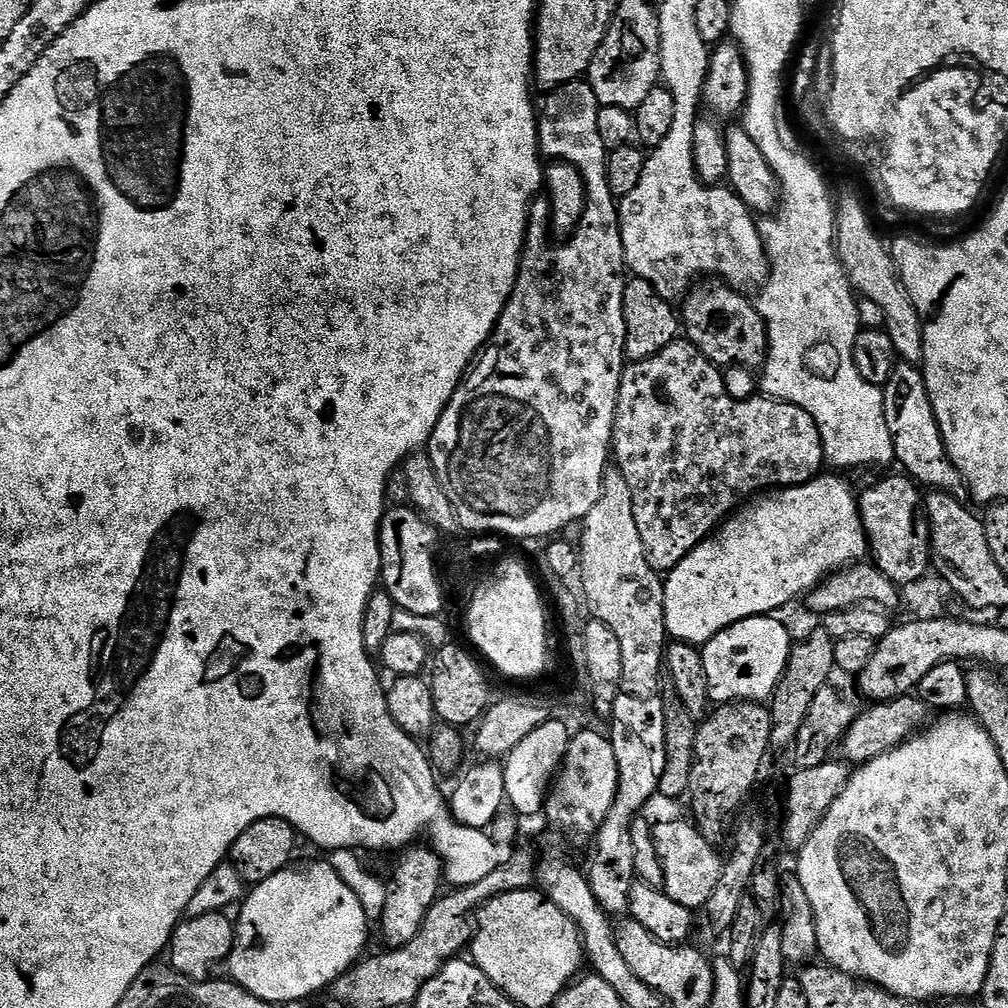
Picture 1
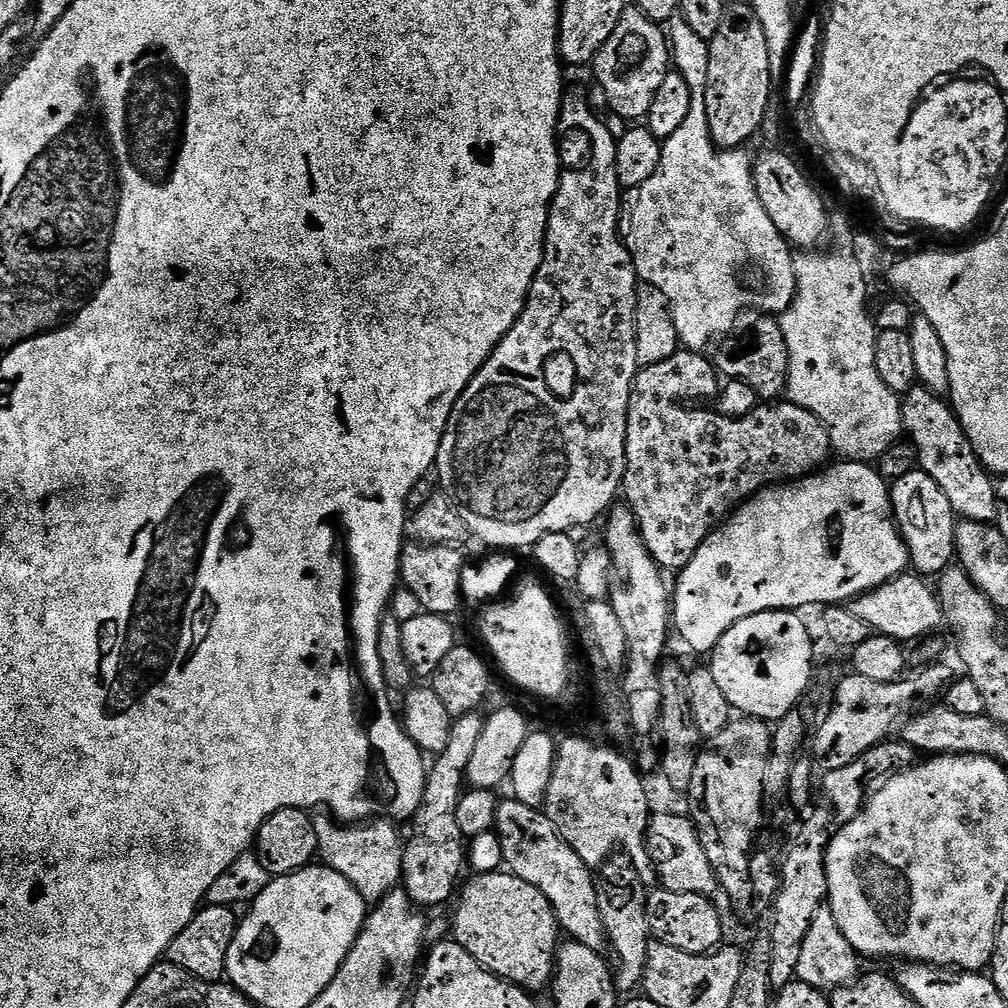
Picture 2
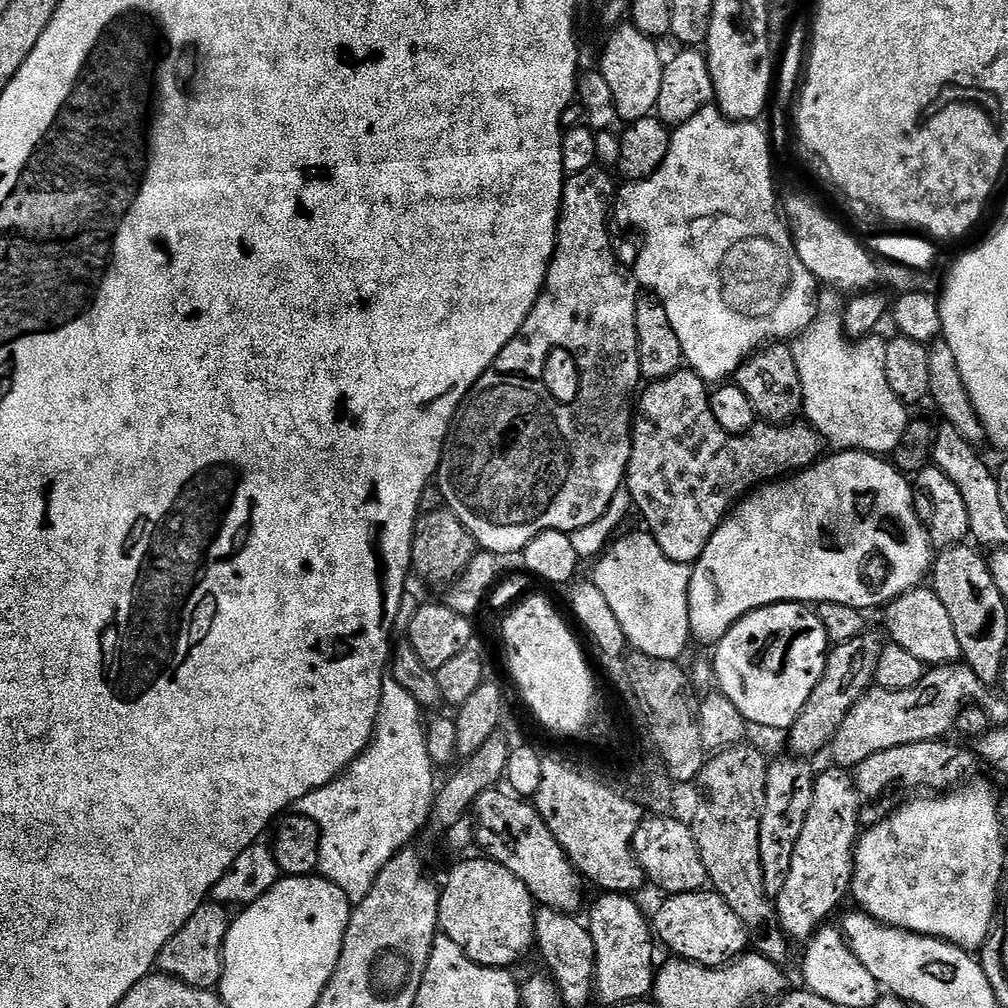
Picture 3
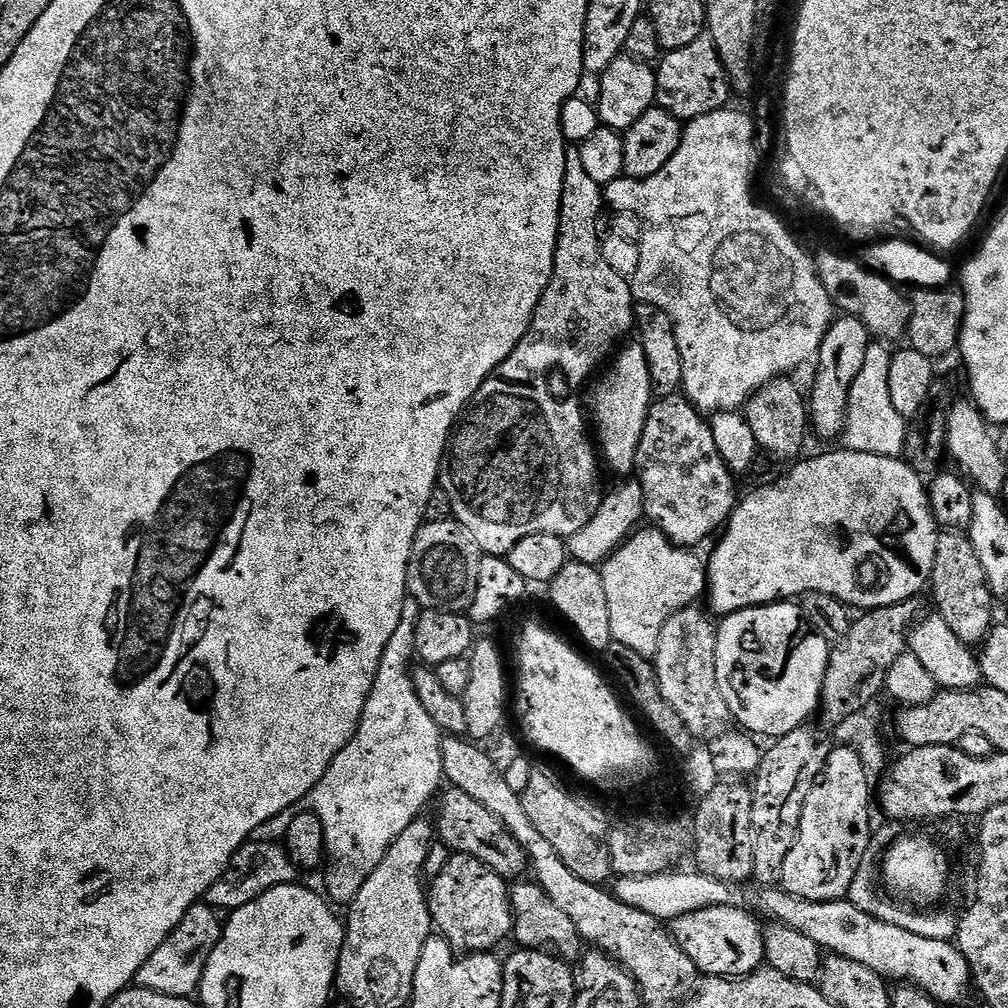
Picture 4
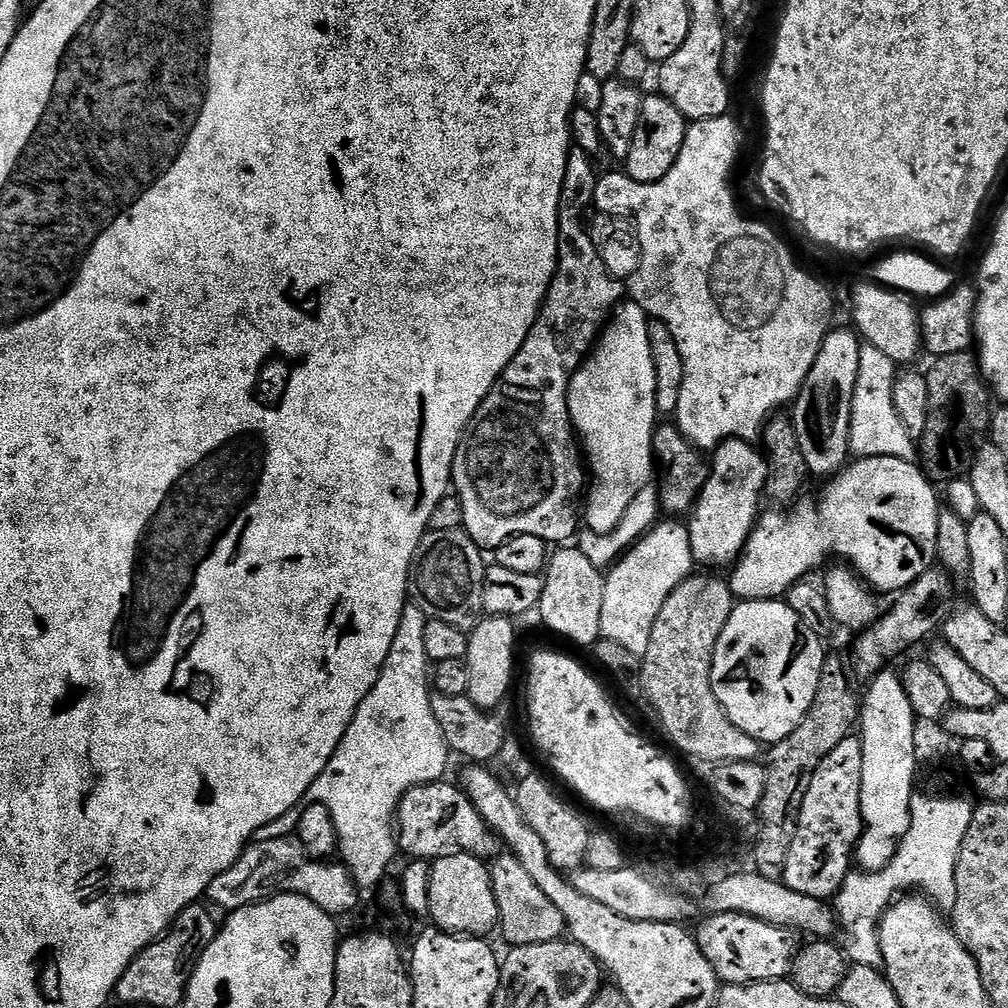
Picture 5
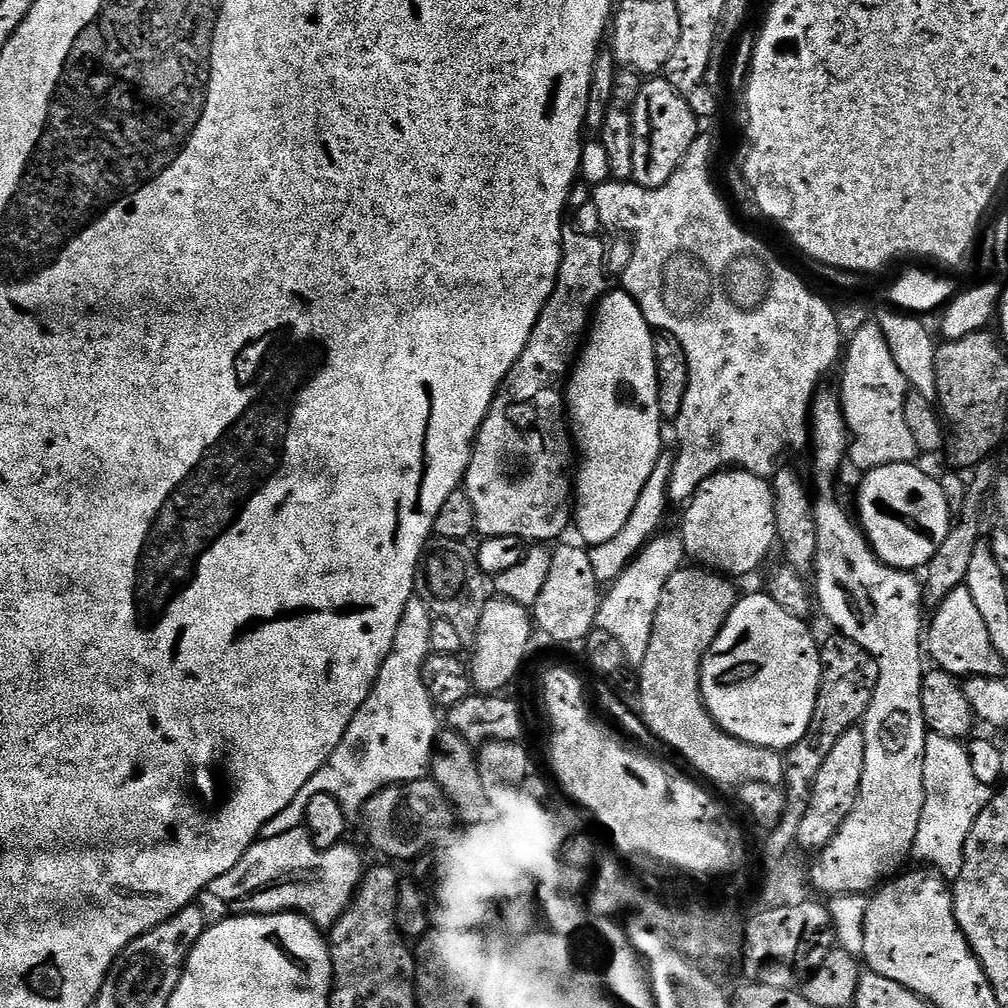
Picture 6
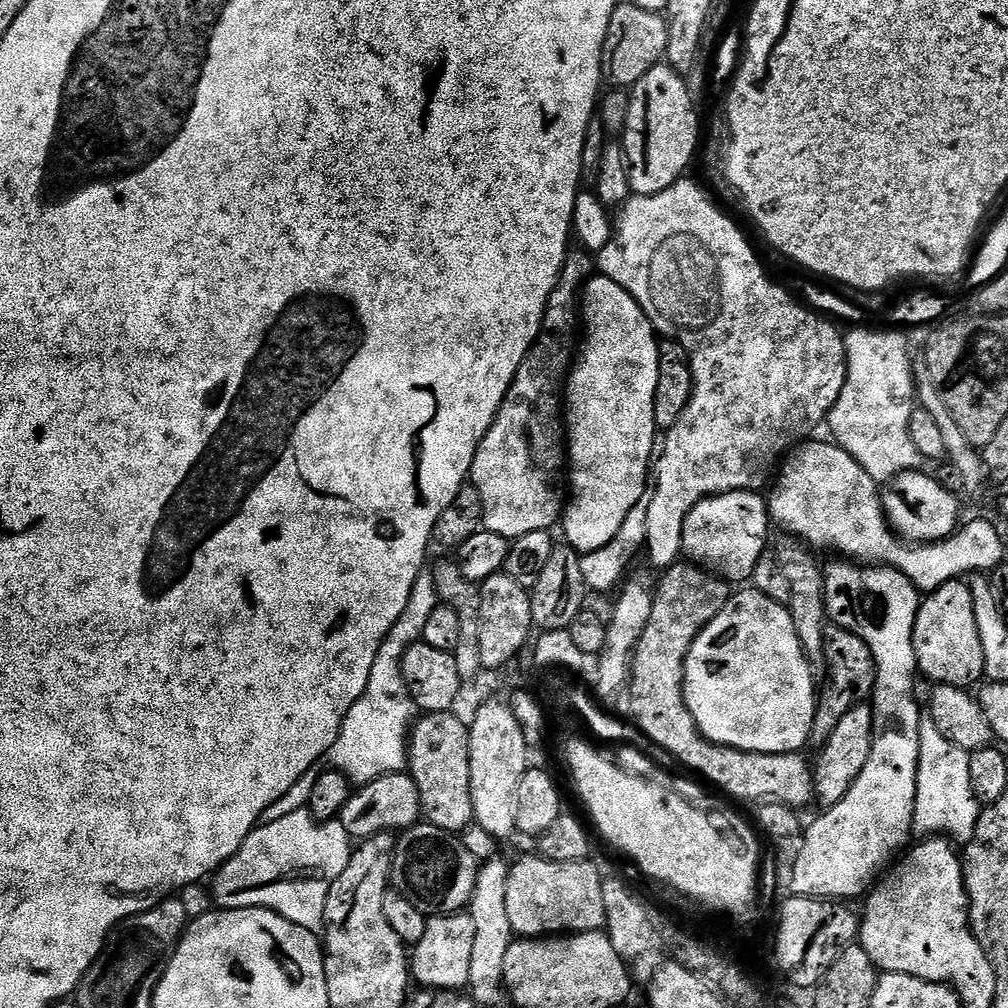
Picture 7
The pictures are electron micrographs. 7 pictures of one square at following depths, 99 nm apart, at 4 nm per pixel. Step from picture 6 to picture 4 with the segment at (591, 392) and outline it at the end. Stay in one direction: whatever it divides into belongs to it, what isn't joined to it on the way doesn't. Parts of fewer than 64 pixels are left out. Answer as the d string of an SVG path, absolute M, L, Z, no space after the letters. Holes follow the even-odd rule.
M632 342L629 348L621 347L603 372L591 385L593 388L590 420L594 425L595 435L598 437L598 452L603 463L607 467L609 464L620 475L620 478L628 478L636 471L638 442L642 442L642 430L646 426L648 409L654 403L650 370L646 366L646 354L640 343Z

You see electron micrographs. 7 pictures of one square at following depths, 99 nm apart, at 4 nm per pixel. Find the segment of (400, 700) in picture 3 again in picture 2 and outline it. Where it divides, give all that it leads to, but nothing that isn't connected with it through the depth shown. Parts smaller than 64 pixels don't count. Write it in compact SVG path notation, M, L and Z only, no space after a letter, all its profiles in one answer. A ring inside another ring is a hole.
M316 814L312 816L312 825L318 838L316 851L319 859L327 867L338 870L338 874L342 874L342 878L362 894L364 901L378 902L401 883L405 837L402 832L400 836L396 829L399 827L393 821L377 818L371 822L347 824L328 814Z

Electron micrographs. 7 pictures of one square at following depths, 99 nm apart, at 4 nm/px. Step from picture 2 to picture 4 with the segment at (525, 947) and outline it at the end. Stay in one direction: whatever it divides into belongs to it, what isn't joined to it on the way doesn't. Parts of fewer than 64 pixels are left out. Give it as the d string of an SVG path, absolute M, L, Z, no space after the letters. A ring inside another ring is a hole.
M454 854L442 866L442 874L431 877L427 889L428 909L435 931L460 954L492 952L513 935L513 917L509 885L472 856Z

